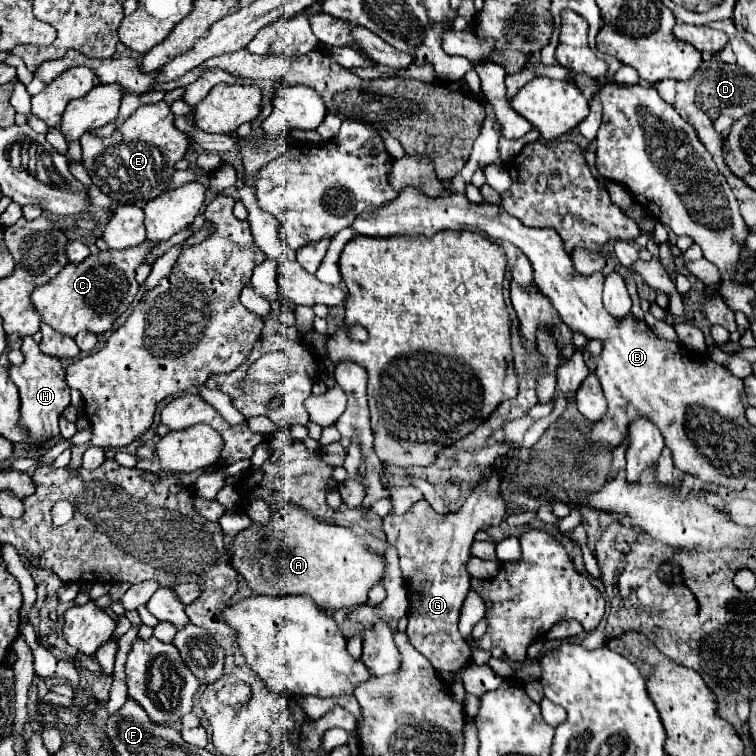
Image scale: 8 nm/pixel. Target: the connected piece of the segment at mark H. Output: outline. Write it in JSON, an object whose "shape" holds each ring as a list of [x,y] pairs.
{"shape":[[[27,336],[23,338],[23,364],[11,366],[9,374],[11,380],[17,384],[19,394],[21,394],[21,420],[19,426],[29,430],[29,438],[33,438],[35,446],[41,446],[45,440],[59,436],[59,416],[61,412],[69,406],[69,386],[65,382],[65,368],[59,358],[55,356],[45,356],[39,350],[39,344]]]}

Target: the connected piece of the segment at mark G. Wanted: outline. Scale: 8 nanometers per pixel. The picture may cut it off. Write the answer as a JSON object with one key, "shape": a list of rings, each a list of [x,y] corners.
{"shape":[[[493,470],[453,514],[437,514],[425,500],[419,500],[405,514],[383,518],[383,532],[387,542],[397,548],[403,580],[409,588],[409,642],[435,670],[461,670],[471,660],[471,648],[459,634],[457,622],[471,582],[467,560],[471,558],[473,536],[483,526],[499,526],[505,518],[505,500],[499,494],[499,484],[501,474]]]}

